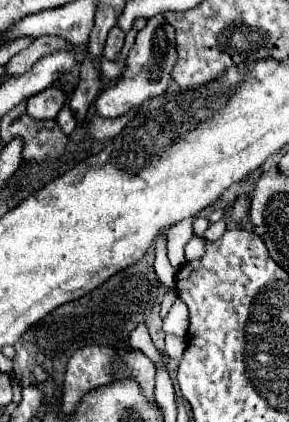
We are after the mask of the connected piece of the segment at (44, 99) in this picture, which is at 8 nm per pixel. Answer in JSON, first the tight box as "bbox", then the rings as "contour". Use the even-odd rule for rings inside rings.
{"bbox":[27,86,67,120],"contour":[[[51,86],[27,100],[27,112],[35,120],[49,120],[57,118],[59,110],[67,102],[67,92],[61,86]]]}

